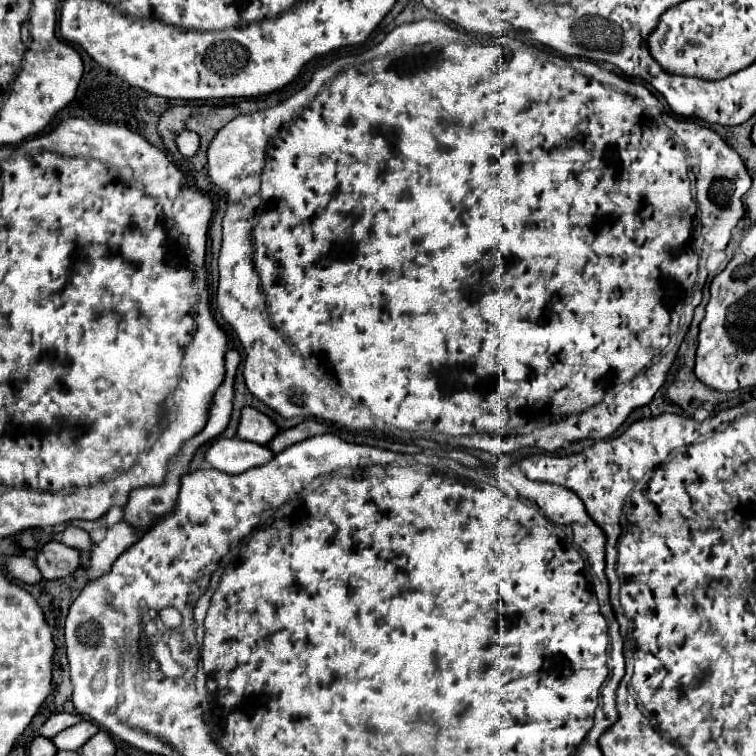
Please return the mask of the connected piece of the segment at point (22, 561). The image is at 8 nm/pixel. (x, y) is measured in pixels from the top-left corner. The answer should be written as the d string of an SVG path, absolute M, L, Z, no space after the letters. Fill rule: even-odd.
M10 557L8 559L8 573L14 579L18 579L22 583L30 583L30 585L42 581L42 573L38 571L36 563L28 557Z

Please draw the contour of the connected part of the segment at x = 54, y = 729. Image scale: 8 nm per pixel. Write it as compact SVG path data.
M54 713L54 715L50 715L48 721L40 727L40 735L52 739L52 737L58 735L62 729L72 727L72 725L76 725L76 723L80 723L80 721L82 721L82 715L78 715L78 713Z

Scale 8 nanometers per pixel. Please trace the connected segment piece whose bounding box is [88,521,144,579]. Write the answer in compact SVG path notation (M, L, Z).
M120 521L116 525L112 525L106 533L106 537L96 543L90 551L90 569L88 569L88 577L96 579L104 573L110 571L112 563L118 559L120 553L124 553L130 545L134 545L144 531L138 531L134 527L130 527L128 523Z

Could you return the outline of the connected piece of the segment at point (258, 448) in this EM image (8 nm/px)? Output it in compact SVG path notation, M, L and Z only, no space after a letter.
M218 439L212 443L212 447L206 451L206 461L230 475L238 475L242 471L248 471L252 467L264 465L270 461L274 453L270 453L268 447L244 441L244 439Z

